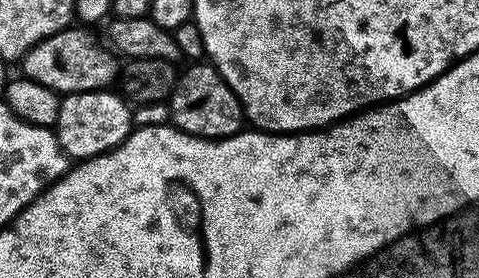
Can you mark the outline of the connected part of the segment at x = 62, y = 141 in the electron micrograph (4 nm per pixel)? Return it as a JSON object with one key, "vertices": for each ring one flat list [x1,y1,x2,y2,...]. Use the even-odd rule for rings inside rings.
{"vertices":[[108,88,83,90,77,94,65,94,61,97,54,133,58,144,69,159,83,160,104,154,107,150,113,150,115,146,121,146,132,133,133,111,119,93,111,94,112,92]]}

